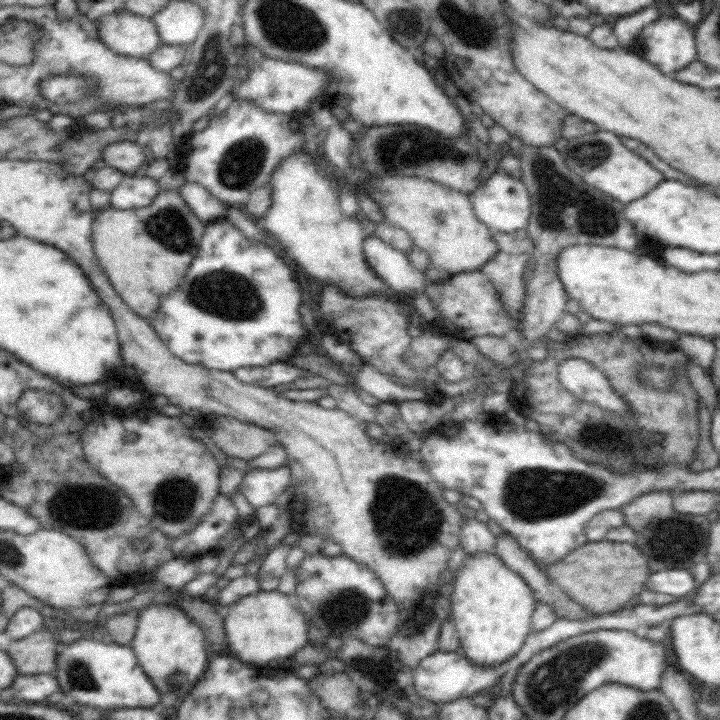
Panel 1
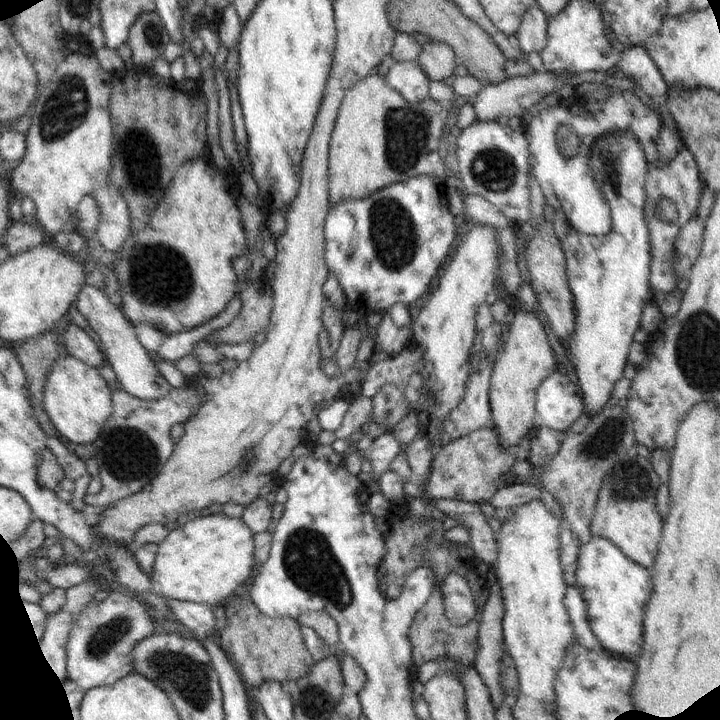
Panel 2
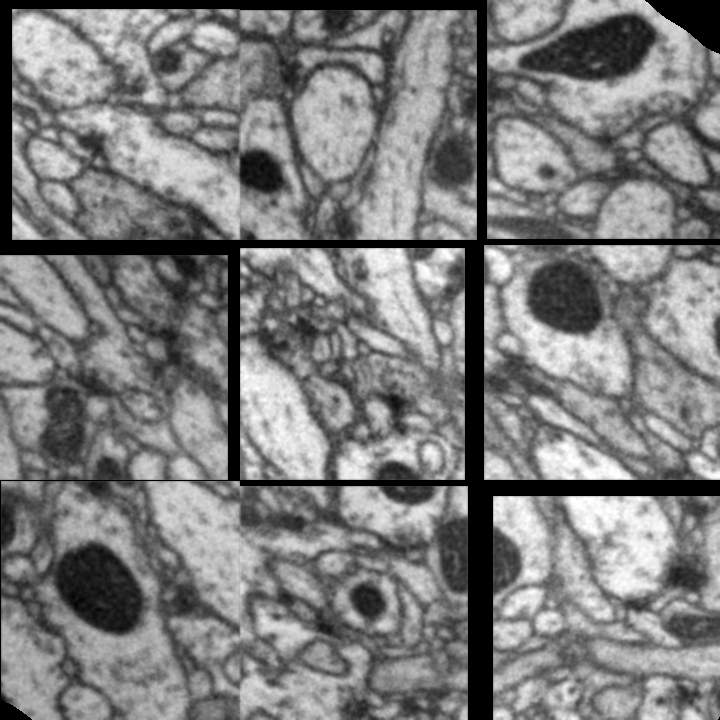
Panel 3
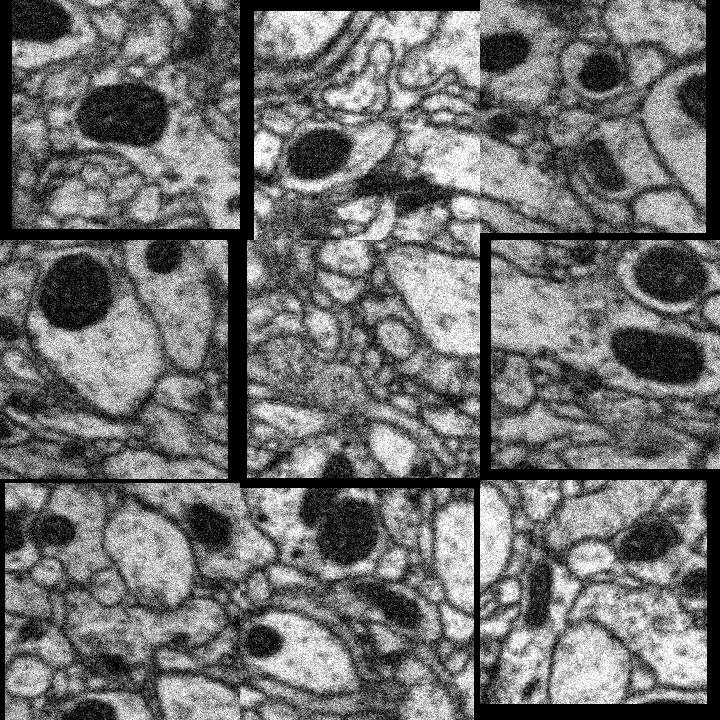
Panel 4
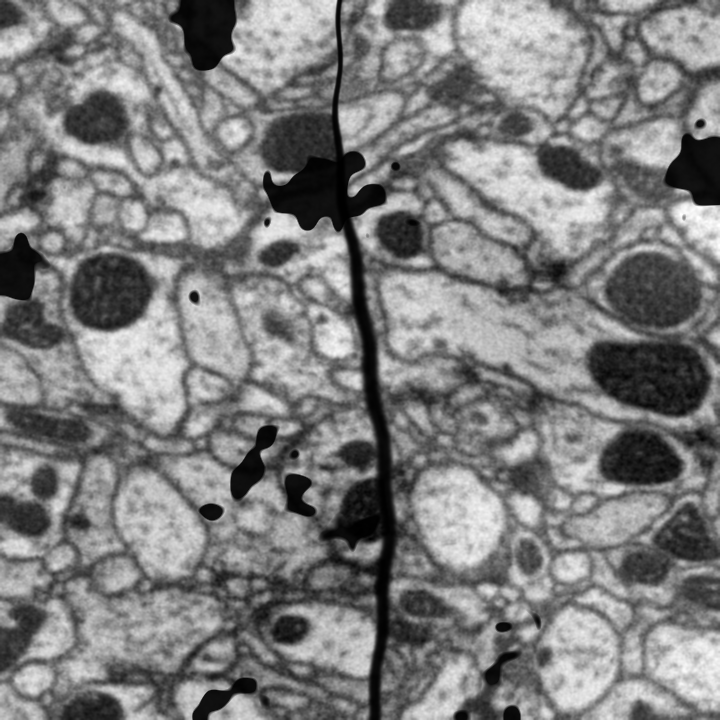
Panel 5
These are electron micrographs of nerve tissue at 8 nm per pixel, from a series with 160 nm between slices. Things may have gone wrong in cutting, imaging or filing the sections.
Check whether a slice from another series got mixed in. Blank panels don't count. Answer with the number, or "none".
none

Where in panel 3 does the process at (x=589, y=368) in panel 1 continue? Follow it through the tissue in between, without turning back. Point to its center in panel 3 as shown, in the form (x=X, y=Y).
(x=258, y=179)

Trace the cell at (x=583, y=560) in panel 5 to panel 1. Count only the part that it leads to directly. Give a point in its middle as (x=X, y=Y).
(x=677, y=583)

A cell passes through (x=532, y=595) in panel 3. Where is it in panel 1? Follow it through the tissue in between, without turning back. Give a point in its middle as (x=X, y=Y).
(x=140, y=192)

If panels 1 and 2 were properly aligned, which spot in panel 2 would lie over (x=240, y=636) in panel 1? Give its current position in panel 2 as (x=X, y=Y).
(x=52, y=378)

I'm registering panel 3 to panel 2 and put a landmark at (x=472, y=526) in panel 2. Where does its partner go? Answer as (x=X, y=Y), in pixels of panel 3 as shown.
(x=156, y=319)

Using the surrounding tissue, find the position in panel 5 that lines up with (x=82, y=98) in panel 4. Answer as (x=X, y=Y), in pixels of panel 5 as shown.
(x=59, y=97)

